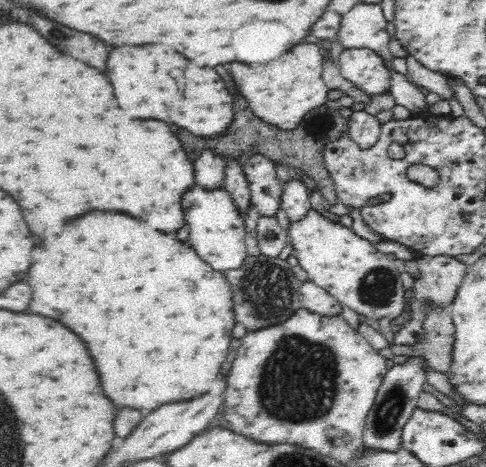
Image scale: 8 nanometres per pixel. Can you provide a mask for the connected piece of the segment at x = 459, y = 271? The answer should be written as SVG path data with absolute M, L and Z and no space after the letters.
M436 253L435 255L419 254L417 258L419 264L418 278L414 279L407 307L405 308L408 318L400 324L398 332L394 335L396 344L406 344L406 346L418 346L424 340L428 340L426 332L426 318L434 312L450 310L457 300L458 290L464 284L464 278L468 274L469 266L460 260L458 255L450 253Z

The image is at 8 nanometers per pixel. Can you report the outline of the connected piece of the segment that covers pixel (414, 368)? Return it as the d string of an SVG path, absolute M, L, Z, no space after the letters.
M412 354L402 364L394 364L388 370L387 376L378 390L377 399L370 409L366 420L364 446L378 447L380 449L395 451L401 447L401 435L403 426L410 420L414 409L418 406L420 392L430 378L430 362L428 358L420 354Z

